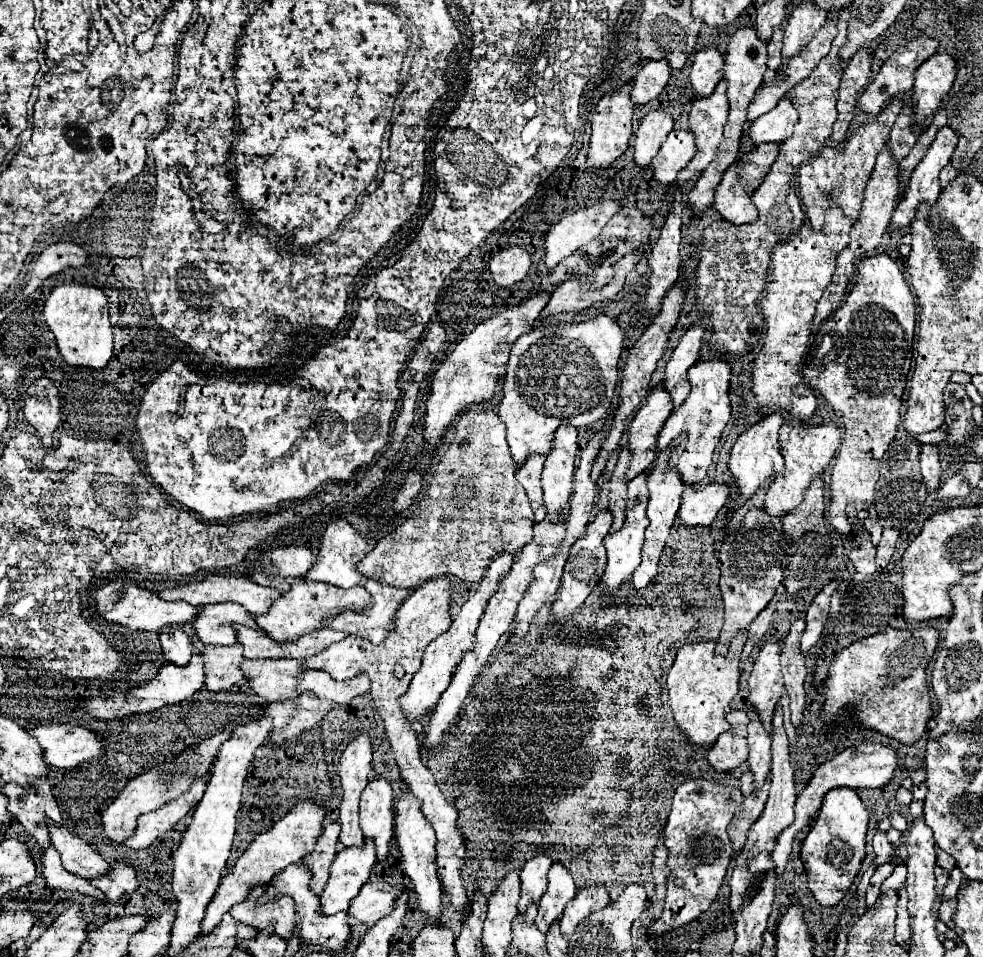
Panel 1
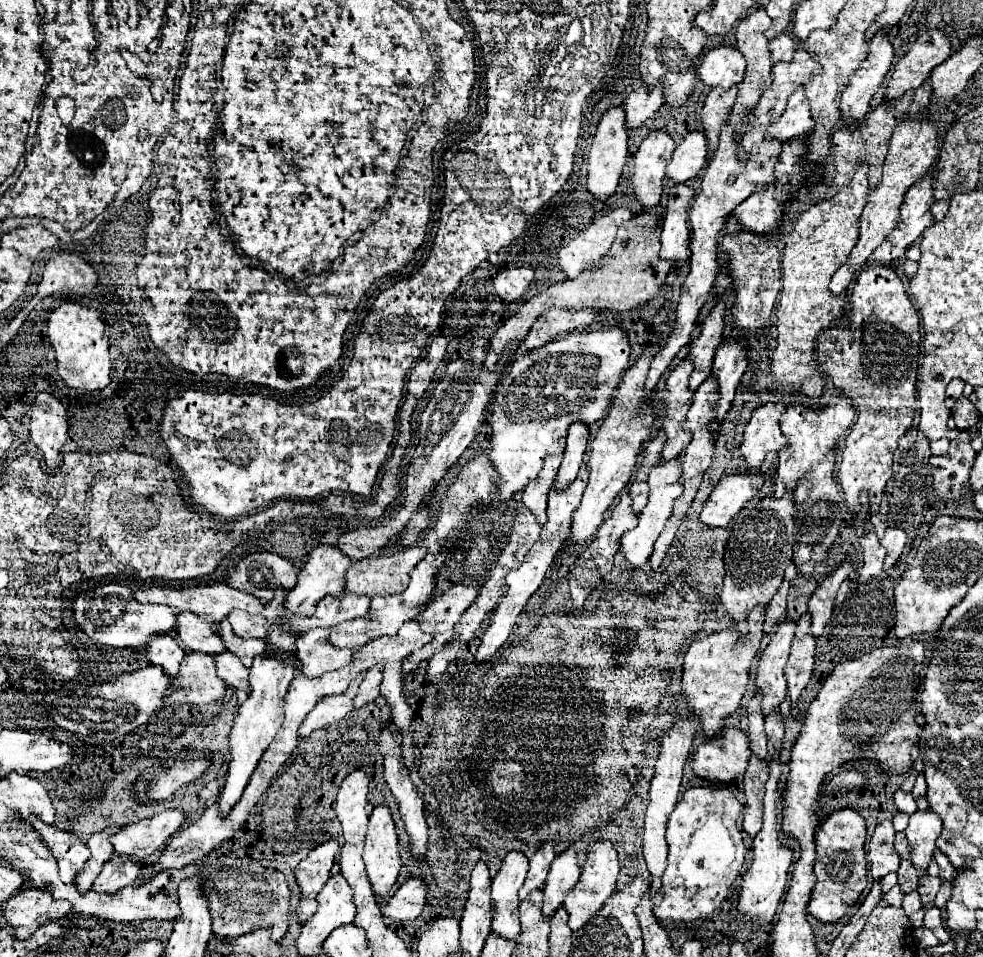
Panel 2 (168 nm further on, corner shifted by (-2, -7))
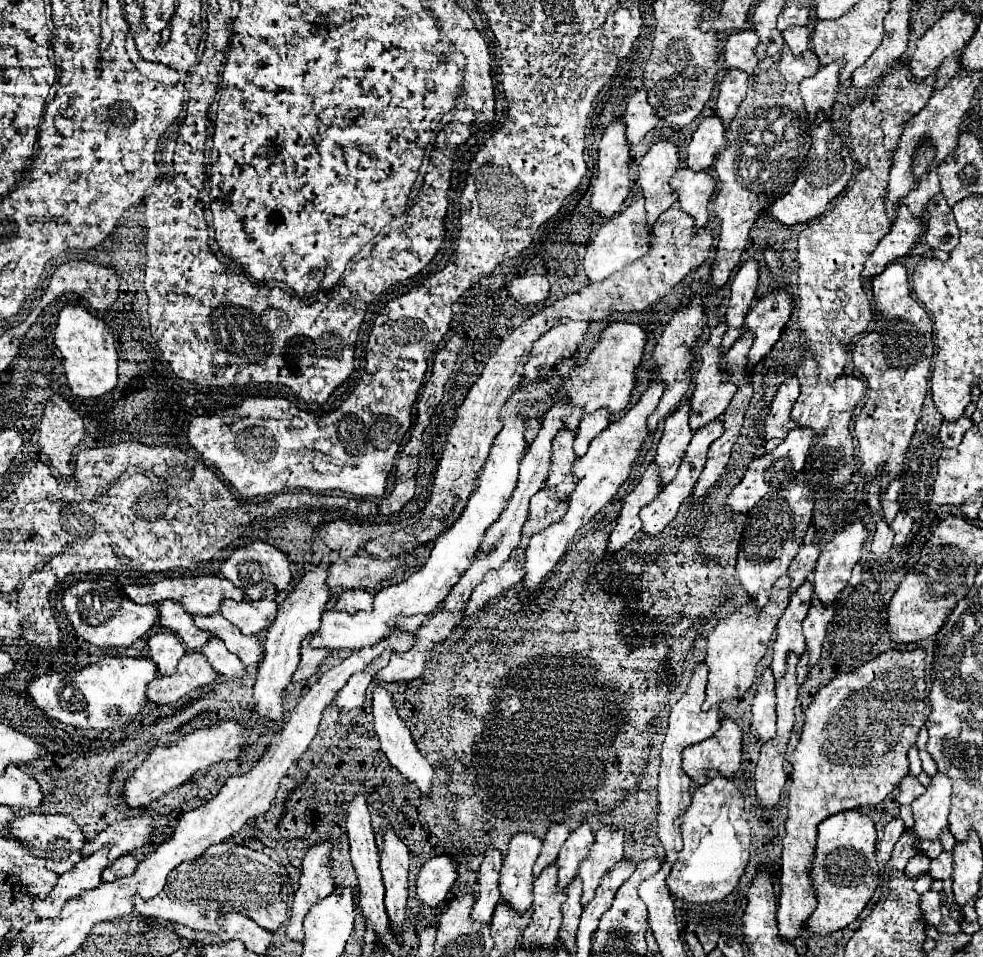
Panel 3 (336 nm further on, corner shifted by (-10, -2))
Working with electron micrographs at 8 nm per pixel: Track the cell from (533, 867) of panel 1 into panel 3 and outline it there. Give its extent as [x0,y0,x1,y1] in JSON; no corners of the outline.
[533,824,569,878]

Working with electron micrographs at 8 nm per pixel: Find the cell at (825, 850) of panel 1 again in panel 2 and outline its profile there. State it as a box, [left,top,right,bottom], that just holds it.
[809,809,867,923]

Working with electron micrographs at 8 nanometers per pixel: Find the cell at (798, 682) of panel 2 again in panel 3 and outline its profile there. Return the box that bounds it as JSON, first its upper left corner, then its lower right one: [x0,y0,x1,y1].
[803,598,833,668]

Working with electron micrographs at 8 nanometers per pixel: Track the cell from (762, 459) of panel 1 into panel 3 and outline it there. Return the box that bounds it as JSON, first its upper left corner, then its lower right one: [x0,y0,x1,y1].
[763,378,799,442]

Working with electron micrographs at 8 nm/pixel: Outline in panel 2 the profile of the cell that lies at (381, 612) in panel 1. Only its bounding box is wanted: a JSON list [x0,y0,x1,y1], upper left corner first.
[297,629,355,677]

